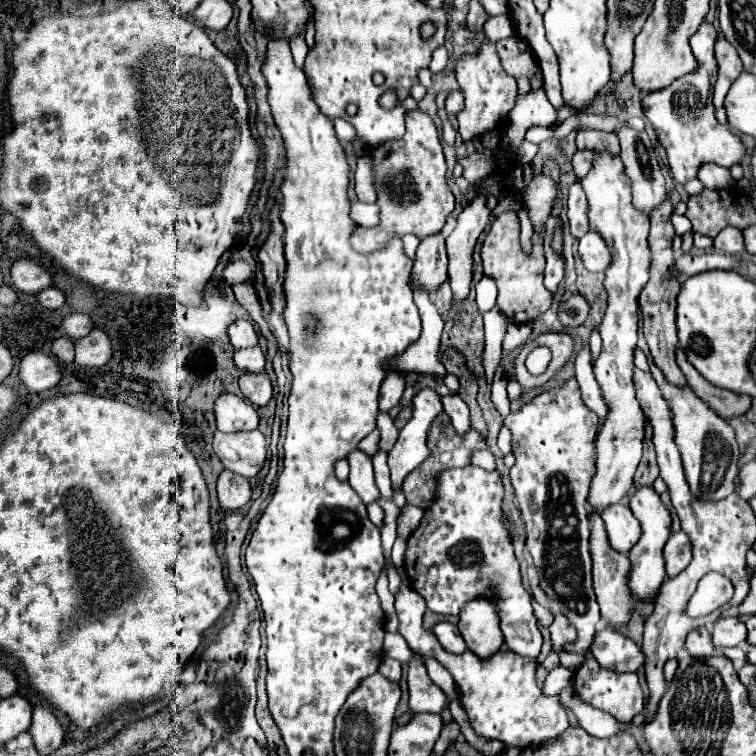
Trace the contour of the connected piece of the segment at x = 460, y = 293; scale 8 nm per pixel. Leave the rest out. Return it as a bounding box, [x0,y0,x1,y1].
[446,194,490,304]

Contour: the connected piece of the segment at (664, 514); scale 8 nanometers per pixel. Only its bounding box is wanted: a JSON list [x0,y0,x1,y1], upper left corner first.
[630,488,670,604]

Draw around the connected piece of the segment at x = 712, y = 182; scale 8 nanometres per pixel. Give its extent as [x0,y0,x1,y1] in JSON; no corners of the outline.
[698,164,736,190]

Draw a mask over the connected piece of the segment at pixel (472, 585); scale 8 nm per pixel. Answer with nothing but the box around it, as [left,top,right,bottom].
[404,466,540,658]

